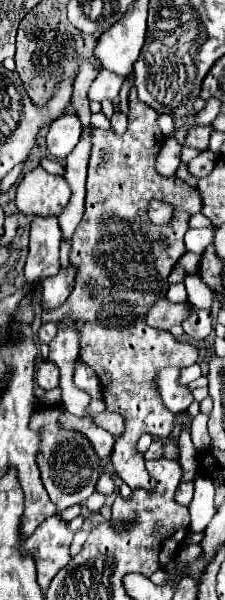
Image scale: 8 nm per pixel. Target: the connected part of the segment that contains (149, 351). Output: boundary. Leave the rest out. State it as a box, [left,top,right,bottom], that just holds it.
[41,87,201,489]

